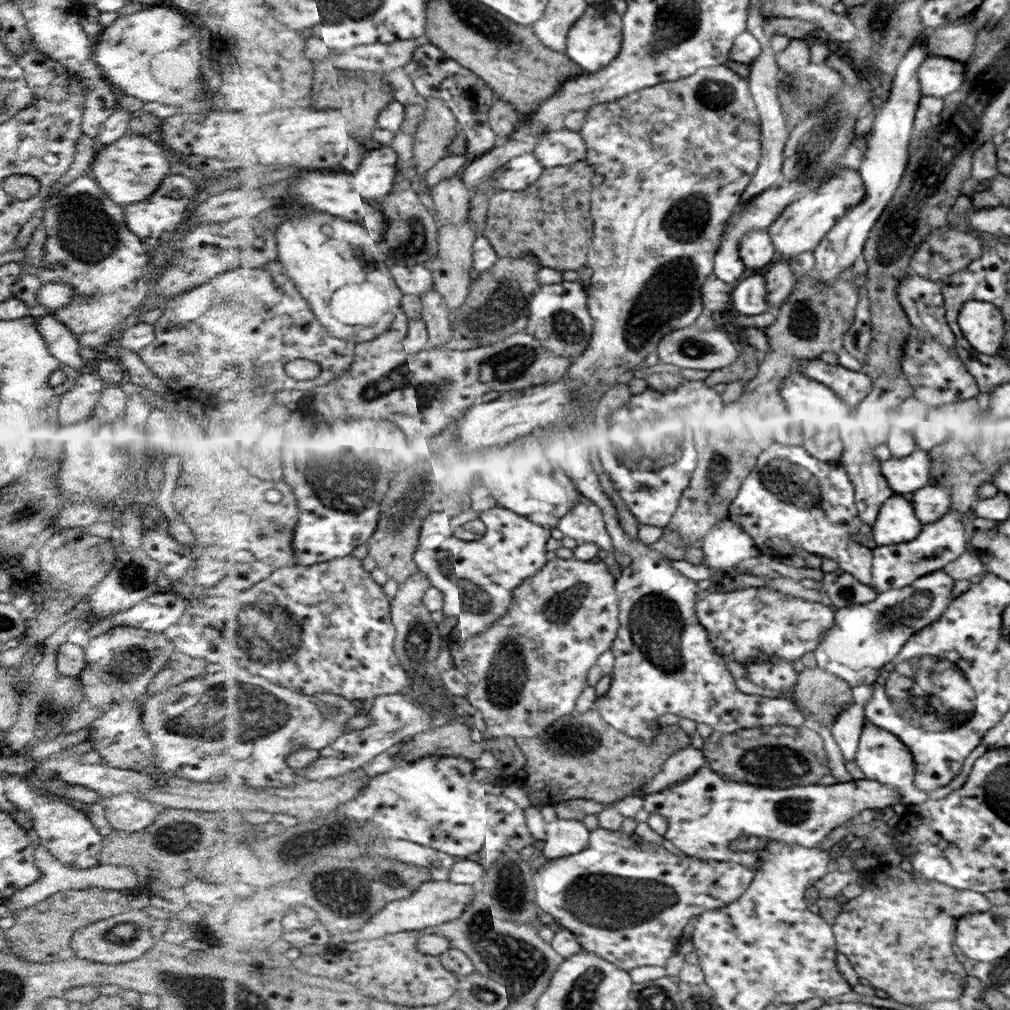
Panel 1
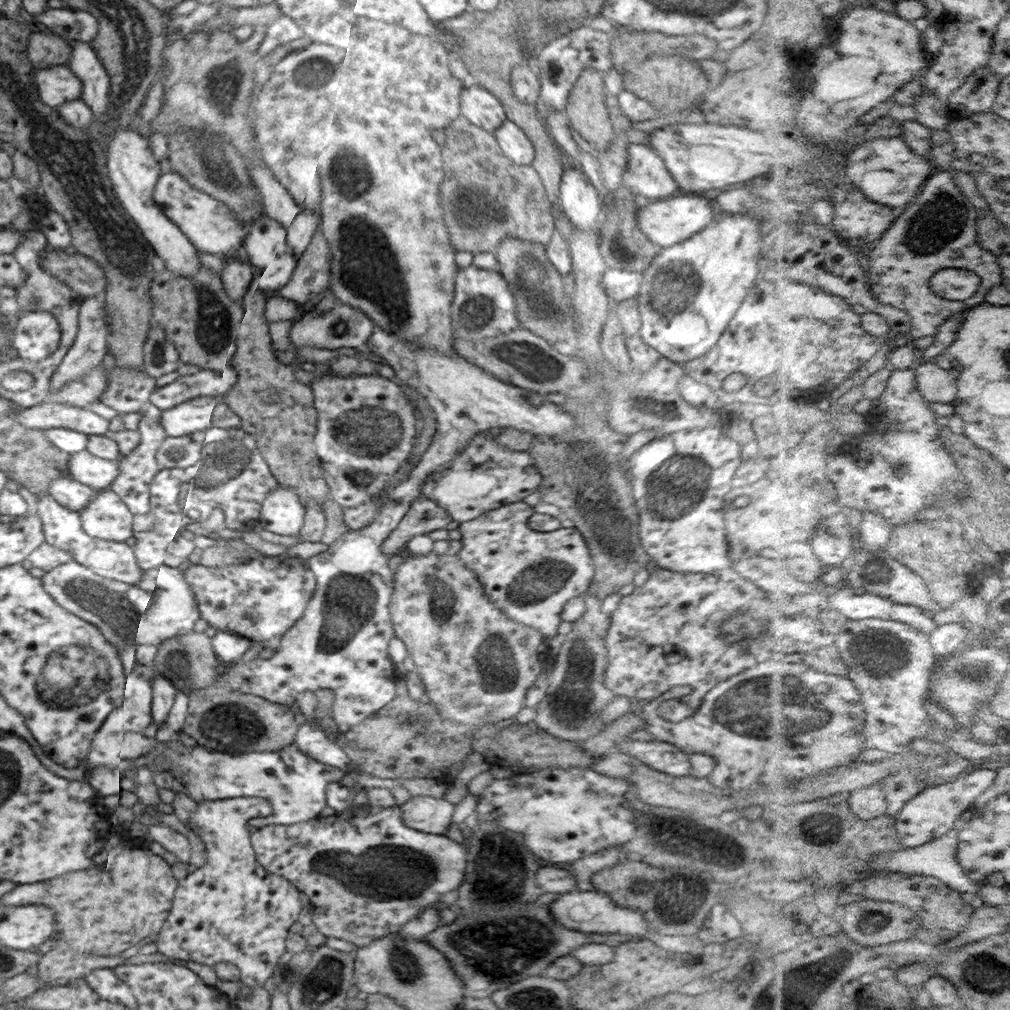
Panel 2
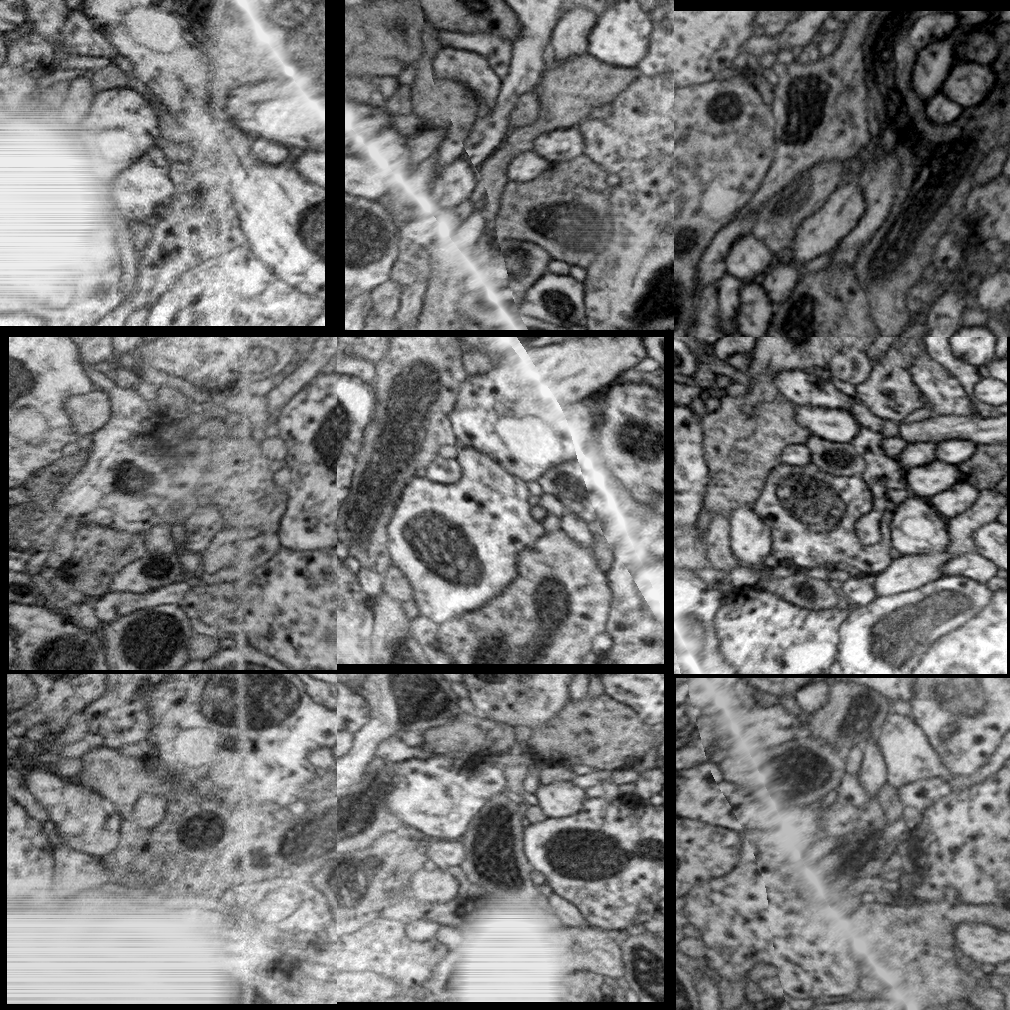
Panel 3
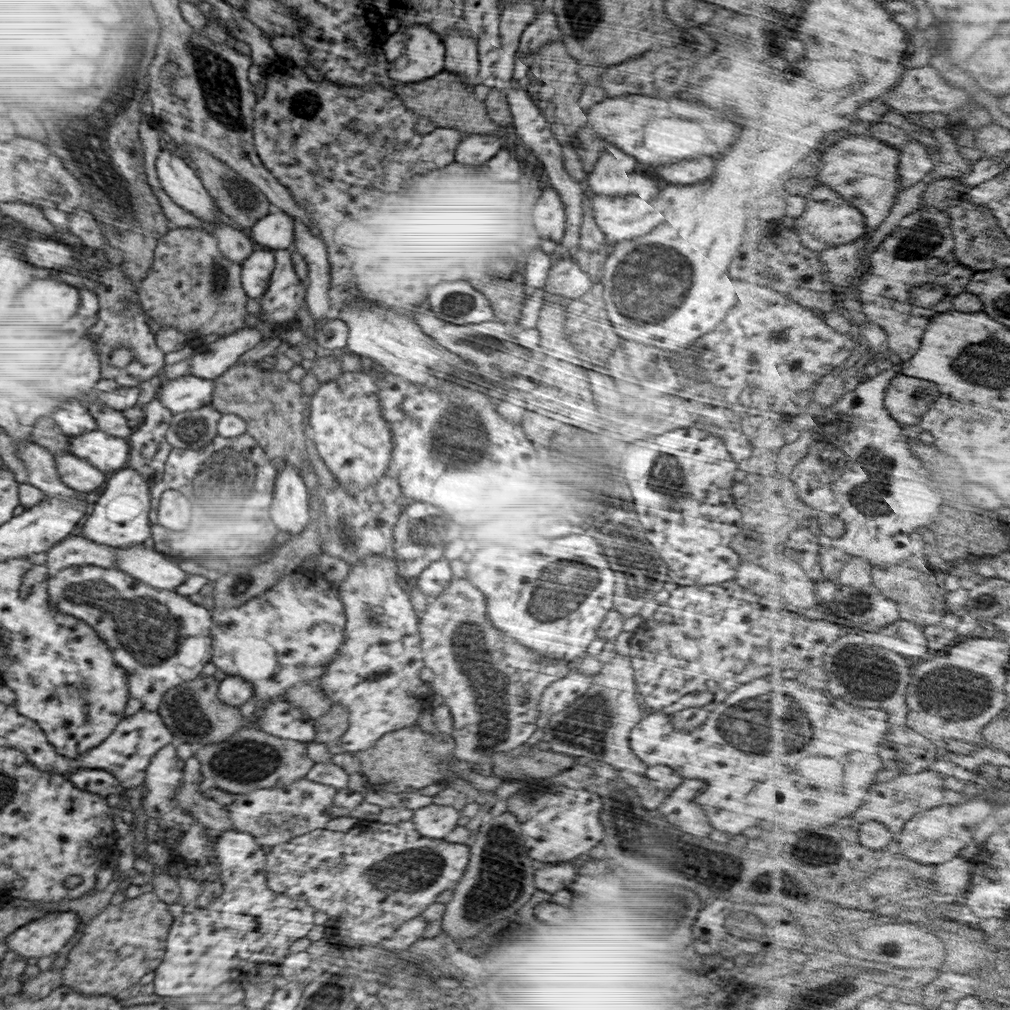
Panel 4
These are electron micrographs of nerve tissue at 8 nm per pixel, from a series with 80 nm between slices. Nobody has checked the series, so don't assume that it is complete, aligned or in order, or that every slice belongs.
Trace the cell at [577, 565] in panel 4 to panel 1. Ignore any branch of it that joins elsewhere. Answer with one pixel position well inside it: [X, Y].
[471, 583]

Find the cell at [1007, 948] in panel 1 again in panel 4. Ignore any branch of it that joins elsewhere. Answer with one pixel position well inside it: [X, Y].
[47, 936]

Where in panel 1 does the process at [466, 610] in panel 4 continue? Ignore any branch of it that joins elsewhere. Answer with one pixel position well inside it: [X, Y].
[524, 672]

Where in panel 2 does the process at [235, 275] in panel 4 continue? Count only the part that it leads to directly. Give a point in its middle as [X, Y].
[210, 332]

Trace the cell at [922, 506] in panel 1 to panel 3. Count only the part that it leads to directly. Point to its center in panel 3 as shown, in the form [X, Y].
[949, 504]

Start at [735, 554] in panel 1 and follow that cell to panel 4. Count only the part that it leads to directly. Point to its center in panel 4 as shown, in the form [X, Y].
[291, 506]

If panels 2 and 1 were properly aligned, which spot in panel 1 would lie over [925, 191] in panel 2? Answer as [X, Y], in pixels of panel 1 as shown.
[98, 192]

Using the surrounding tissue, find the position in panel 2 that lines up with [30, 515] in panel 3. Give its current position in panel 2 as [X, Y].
[1005, 509]

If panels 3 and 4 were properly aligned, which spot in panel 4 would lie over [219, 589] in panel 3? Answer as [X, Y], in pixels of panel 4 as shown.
[796, 620]

